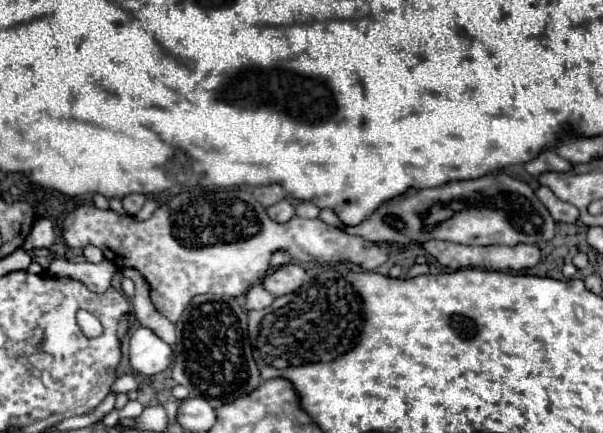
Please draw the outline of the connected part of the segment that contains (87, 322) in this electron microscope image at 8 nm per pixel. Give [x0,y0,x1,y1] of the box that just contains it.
[77,312,103,338]

